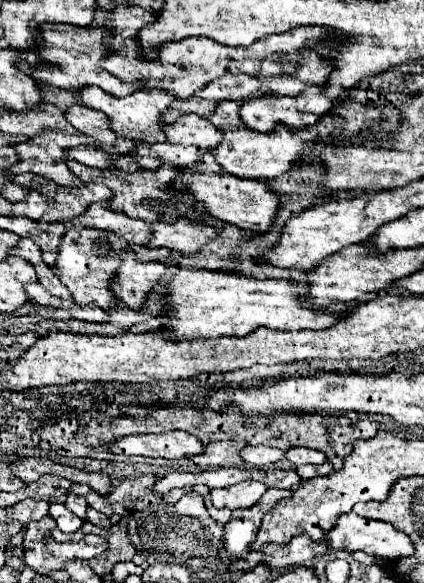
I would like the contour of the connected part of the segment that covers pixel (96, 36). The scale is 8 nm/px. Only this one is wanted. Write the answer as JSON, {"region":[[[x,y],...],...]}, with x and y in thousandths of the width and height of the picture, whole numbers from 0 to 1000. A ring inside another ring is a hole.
{"region":[[[101,41],[101,79],[87,86],[92,103],[106,103],[120,110],[120,117],[92,117],[78,123],[78,134],[101,144],[120,144],[134,151],[153,151],[167,158],[182,158],[186,148],[238,148],[238,154],[271,161],[271,165],[295,165],[333,151],[333,141],[281,141],[267,127],[248,123],[233,117],[233,106],[257,93],[257,82],[248,69],[257,69],[252,55],[238,55],[238,48],[186,48],[167,41]]]}

